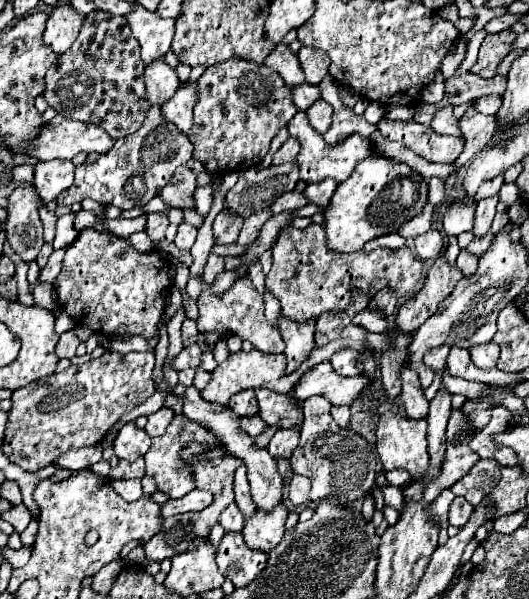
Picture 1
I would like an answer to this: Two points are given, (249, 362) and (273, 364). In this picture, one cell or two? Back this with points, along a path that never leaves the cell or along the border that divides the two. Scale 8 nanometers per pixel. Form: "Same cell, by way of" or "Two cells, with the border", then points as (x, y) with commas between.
Same cell, by way of (261, 362)

